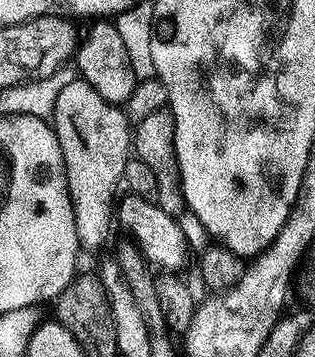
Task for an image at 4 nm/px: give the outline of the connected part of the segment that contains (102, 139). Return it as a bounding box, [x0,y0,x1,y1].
[51,77,131,252]

